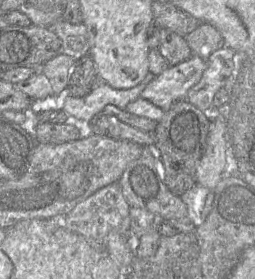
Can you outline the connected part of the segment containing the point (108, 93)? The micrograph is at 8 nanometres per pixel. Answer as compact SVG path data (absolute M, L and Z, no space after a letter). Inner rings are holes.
M149 71L141 83L130 89L115 89L97 80L95 87L86 96L77 98L67 95L63 110L70 118L87 124L96 114L102 112L106 105L115 105L125 110L126 106L135 101L155 77Z

